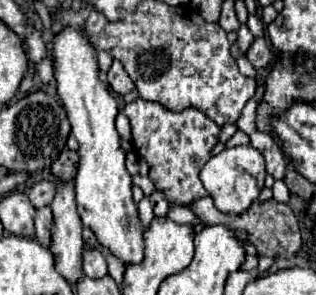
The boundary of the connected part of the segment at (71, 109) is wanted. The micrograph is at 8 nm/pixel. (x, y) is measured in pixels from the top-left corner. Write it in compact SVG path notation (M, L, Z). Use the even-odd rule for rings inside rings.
M64 28L62 34L54 36L54 76L58 80L60 100L68 110L72 134L80 144L80 166L74 178L74 190L82 224L124 264L138 264L144 256L144 228L132 200L132 178L126 172L120 136L114 128L118 106L106 84L98 78L96 50L90 46L84 32Z

